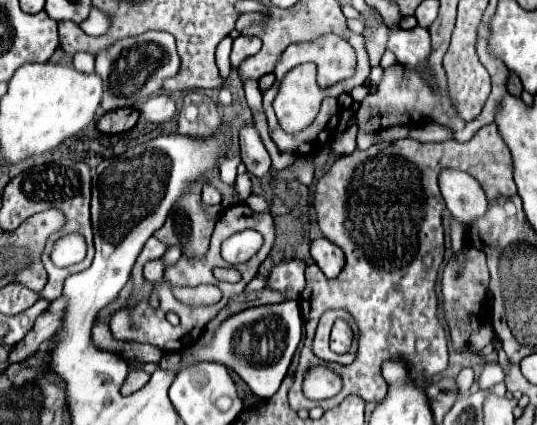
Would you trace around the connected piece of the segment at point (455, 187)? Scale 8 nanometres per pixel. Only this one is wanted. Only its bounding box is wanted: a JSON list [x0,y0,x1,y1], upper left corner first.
[440,170,488,230]

